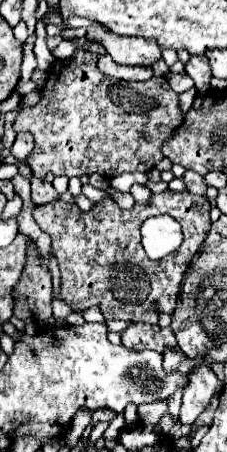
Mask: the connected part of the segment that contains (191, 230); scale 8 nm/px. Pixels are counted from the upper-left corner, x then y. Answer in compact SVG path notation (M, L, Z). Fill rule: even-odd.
M171 190L153 194L153 198L147 204L135 204L131 210L121 210L111 198L105 198L93 204L93 208L87 212L79 210L77 204L73 202L55 200L55 202L37 206L33 210L33 218L39 224L39 228L51 236L51 248L61 268L61 298L75 312L83 312L89 306L99 306L105 320L133 320L133 322L147 322L147 324L157 324L159 314L173 314L183 274L191 258L203 244L207 230L211 226L209 202L205 196L193 196L189 192L171 192ZM159 214L169 214L175 220L179 220L185 238L183 238L183 244L169 256L161 260L149 260L141 246L139 228L147 218L159 216Z

